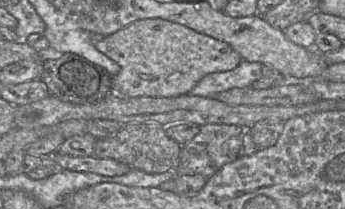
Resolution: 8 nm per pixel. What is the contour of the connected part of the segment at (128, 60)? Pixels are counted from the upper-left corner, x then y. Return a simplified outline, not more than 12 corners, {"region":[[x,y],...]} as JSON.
{"region":[[159,18],[97,50],[123,97],[186,95],[242,61],[228,43]]}

